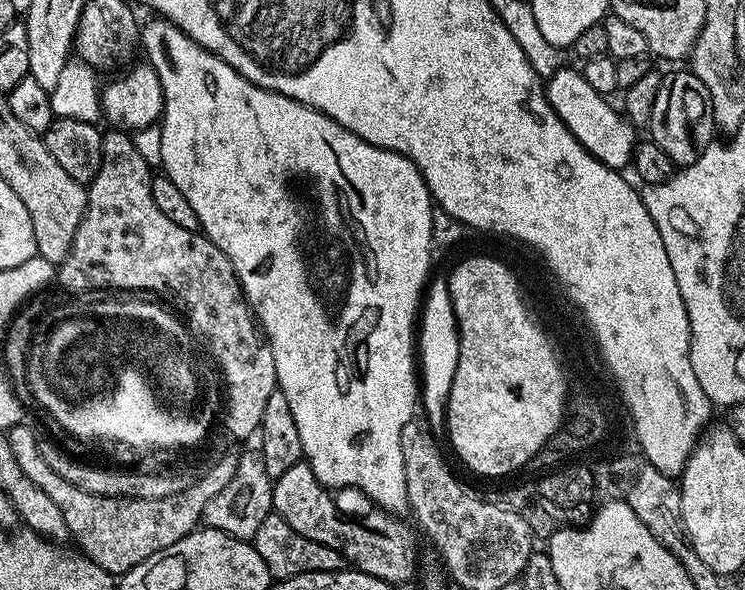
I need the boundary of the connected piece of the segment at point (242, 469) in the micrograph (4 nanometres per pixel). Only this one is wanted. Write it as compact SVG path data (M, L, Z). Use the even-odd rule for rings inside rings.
M258 450L239 453L234 478L226 482L226 487L206 505L203 527L222 530L222 534L230 534L239 540L255 541L258 526L273 515L272 486L270 474L266 474L266 462L262 462L262 454Z

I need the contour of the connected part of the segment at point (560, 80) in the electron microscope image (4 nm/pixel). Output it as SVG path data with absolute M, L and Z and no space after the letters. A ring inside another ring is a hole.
M561 66L553 76L547 77L546 91L554 114L562 118L570 134L574 134L574 138L578 138L584 149L598 158L598 162L617 170L624 170L624 167L627 169L631 165L632 154L638 143L637 129L628 121L627 116L617 109L616 113L608 105L609 101L596 93L594 86L586 82L583 71L576 69L575 72L568 66Z

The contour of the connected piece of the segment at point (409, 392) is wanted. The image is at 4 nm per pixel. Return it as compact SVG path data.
M163 18L152 19L156 20L150 21L148 25L146 23L143 25L140 33L140 43L143 55L144 52L148 55L145 56L147 63L152 65L152 69L155 70L162 82L164 115L158 125L162 134L161 165L163 171L172 179L174 186L178 186L178 190L182 190L182 195L186 198L186 202L190 202L190 207L193 208L194 214L198 214L198 222L200 223L203 235L207 236L210 242L214 242L214 246L218 246L218 250L222 250L222 254L226 254L226 258L230 258L230 262L234 266L236 277L239 278L240 284L244 288L244 297L248 299L248 306L252 309L259 327L262 329L262 335L268 341L270 350L274 354L276 387L279 392L286 394L286 402L290 402L290 411L294 413L294 426L298 426L298 435L302 438L304 460L310 466L314 478L318 478L318 482L324 485L325 488L329 490L337 490L336 488L357 488L358 491L365 492L376 503L373 505L377 509L393 514L407 513L409 506L408 495L406 494L406 470L402 462L402 434L405 432L407 424L414 420L416 408L418 412L418 360L414 355L414 329L418 324L418 309L422 304L422 293L425 291L426 285L430 280L428 267L432 264L432 252L434 253L432 242L434 201L424 181L424 175L420 172L418 166L414 166L414 162L410 162L410 158L406 158L402 154L391 152L385 148L379 148L362 138L358 138L358 134L354 134L350 130L338 126L338 122L334 122L334 118L330 118L310 106L300 104L294 98L286 98L282 94L271 92L262 86L254 86L254 82L242 78L242 74L238 74L238 70L234 70L234 66L230 66L225 60L218 58L214 53L208 52L198 42L194 42L188 37L178 26L174 26L169 22L169 20Z

